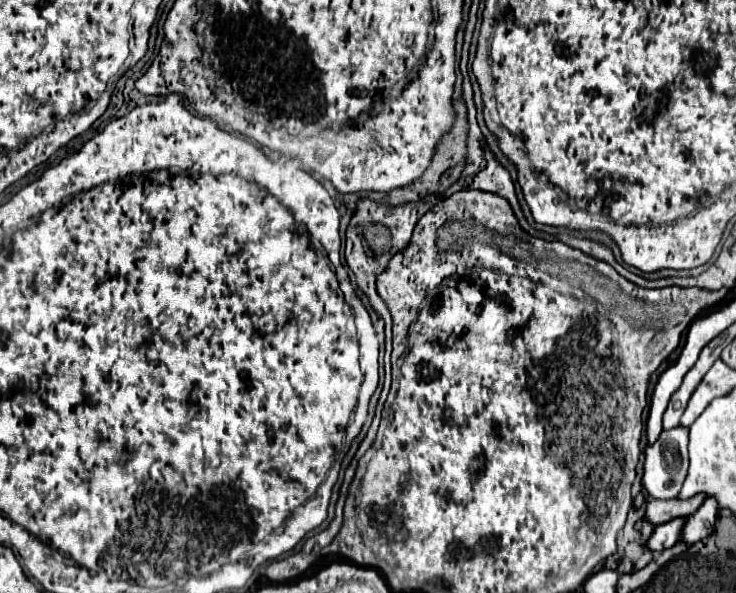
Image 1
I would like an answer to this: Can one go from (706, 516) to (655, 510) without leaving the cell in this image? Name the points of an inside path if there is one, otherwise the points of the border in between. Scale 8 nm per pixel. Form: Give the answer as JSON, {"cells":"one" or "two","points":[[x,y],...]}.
{"cells":"two","points":[[685,518],[689,517],[690,515],[693,515],[700,508],[700,505],[702,505],[702,503],[705,501],[705,498]]}

